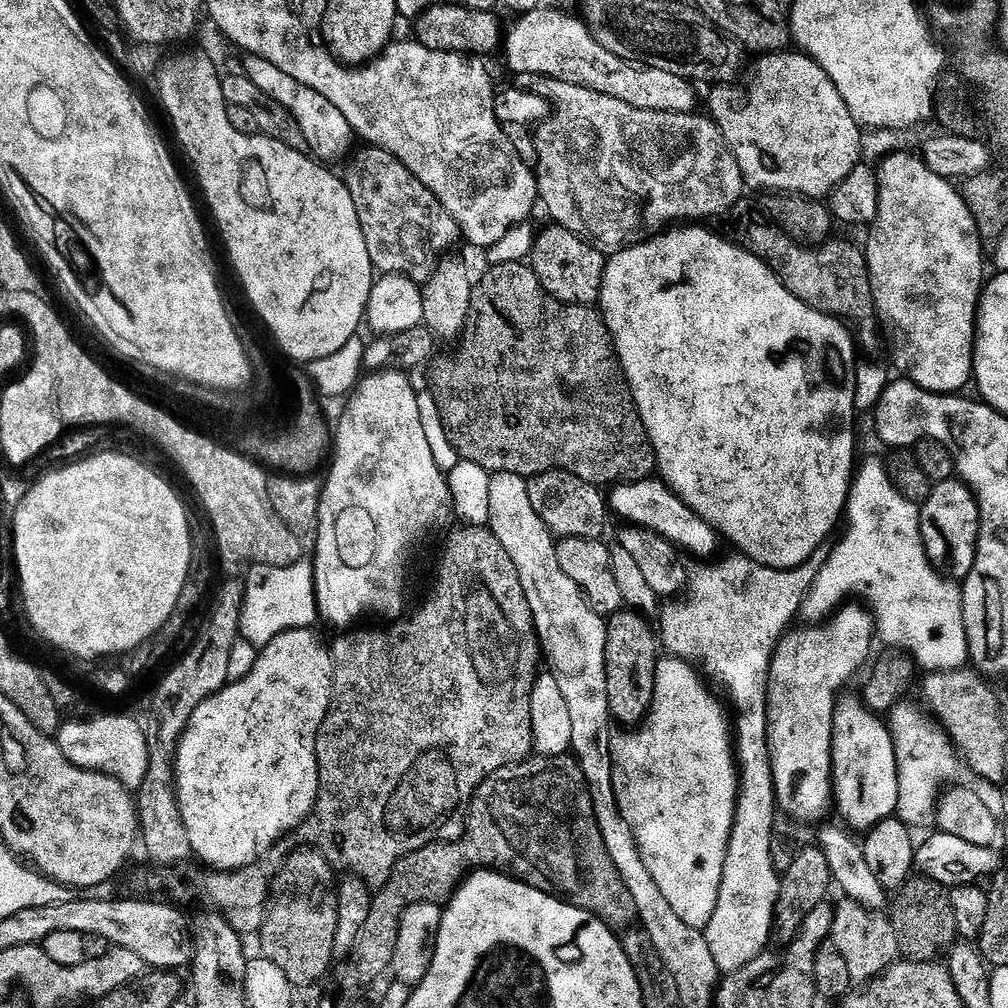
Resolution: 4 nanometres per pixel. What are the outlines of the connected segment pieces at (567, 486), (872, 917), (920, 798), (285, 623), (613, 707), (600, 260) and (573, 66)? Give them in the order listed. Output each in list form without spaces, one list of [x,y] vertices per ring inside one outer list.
[[[543,472],[541,476],[533,476],[528,480],[528,493],[530,494],[530,506],[534,506],[534,514],[542,518],[542,522],[548,527],[549,532],[557,537],[582,538],[583,540],[600,540],[603,537],[604,527],[608,524],[610,508],[606,503],[605,493],[597,485],[578,478],[569,472]]]
[[[843,902],[836,904],[836,917],[832,923],[831,944],[838,954],[846,958],[846,966],[850,969],[853,985],[864,986],[883,976],[891,964],[897,963],[899,957],[898,940],[895,938],[891,919],[880,910],[873,910],[860,902]]]
[[[897,703],[890,712],[890,729],[896,750],[896,811],[905,824],[917,826],[923,820],[933,819],[942,789],[955,781],[952,779],[959,774],[960,766],[962,768],[962,756],[938,719],[929,715],[923,707],[915,708],[912,704],[904,703]]]
[[[302,558],[288,567],[270,567],[263,562],[249,567],[249,574],[244,578],[244,602],[238,623],[241,639],[259,650],[283,632],[314,626],[314,620],[318,620],[320,616],[316,598],[315,567],[309,559],[306,560]]]
[[[613,612],[606,620],[612,626],[612,636],[606,634],[606,686],[608,687],[608,711],[613,721],[637,725],[645,719],[652,704],[656,688],[657,633],[648,636],[653,625],[644,621],[636,612]]]
[[[559,226],[548,228],[542,234],[540,232],[535,237],[530,255],[530,266],[536,271],[536,277],[542,282],[545,290],[564,304],[577,304],[579,306],[595,305],[599,301],[605,263],[605,253],[599,252],[595,246],[587,244],[585,240],[574,235],[569,228]]]
[[[539,6],[532,11],[525,11],[512,28],[512,33],[507,33],[506,48],[508,44],[508,68],[512,72],[520,72],[519,74],[527,74],[529,76],[548,76],[551,80],[561,80],[562,82],[570,82],[574,86],[582,86],[596,91],[597,88],[604,88],[604,84],[608,84],[608,80],[612,80],[612,57],[610,50],[606,50],[602,46],[598,46],[583,20],[568,16],[559,16],[556,12],[551,12],[545,6]]]

